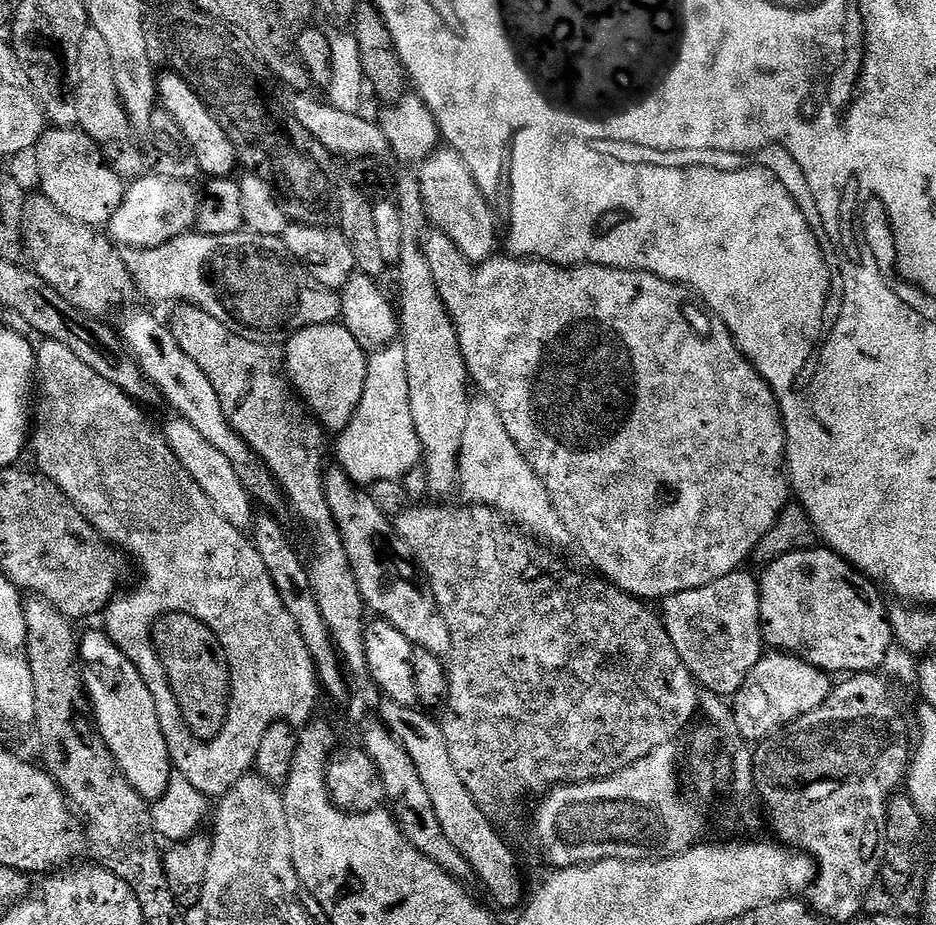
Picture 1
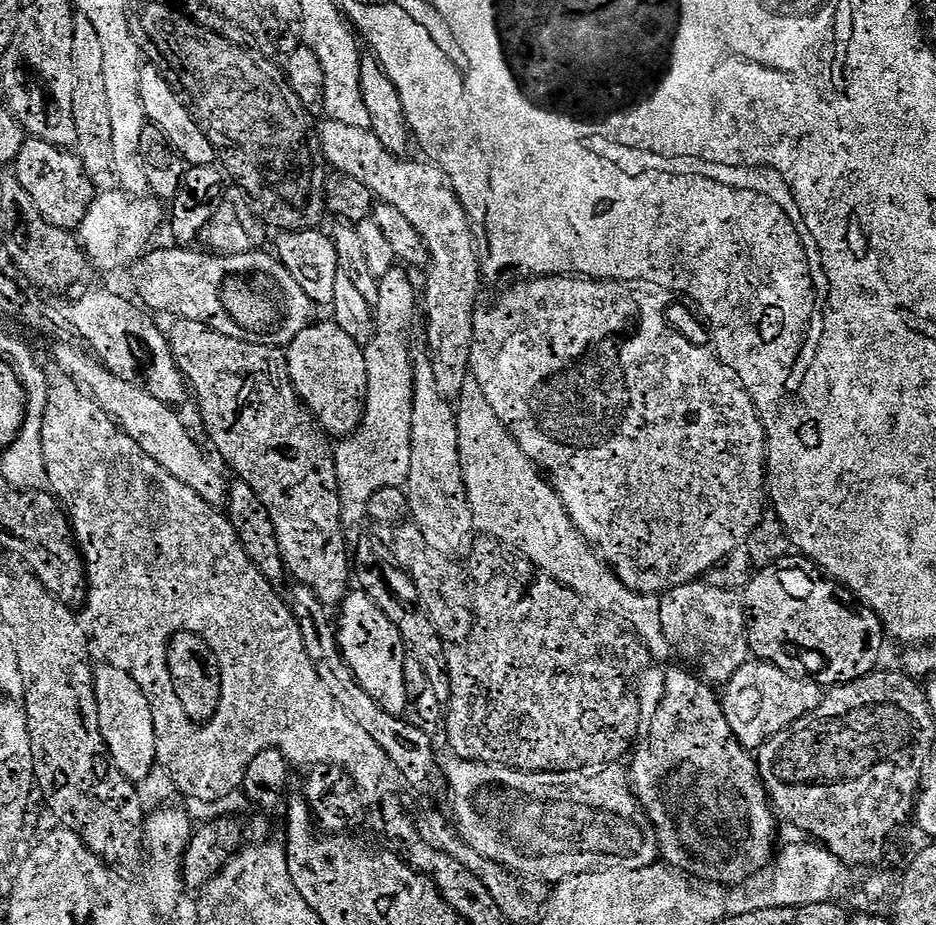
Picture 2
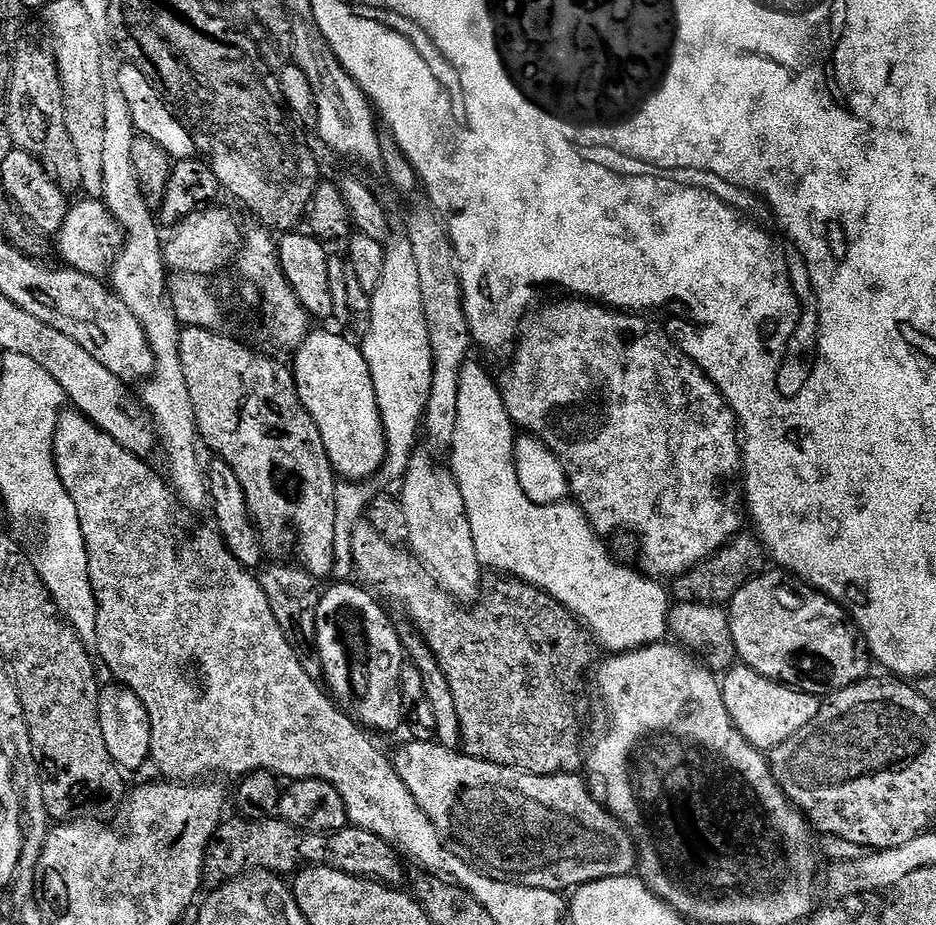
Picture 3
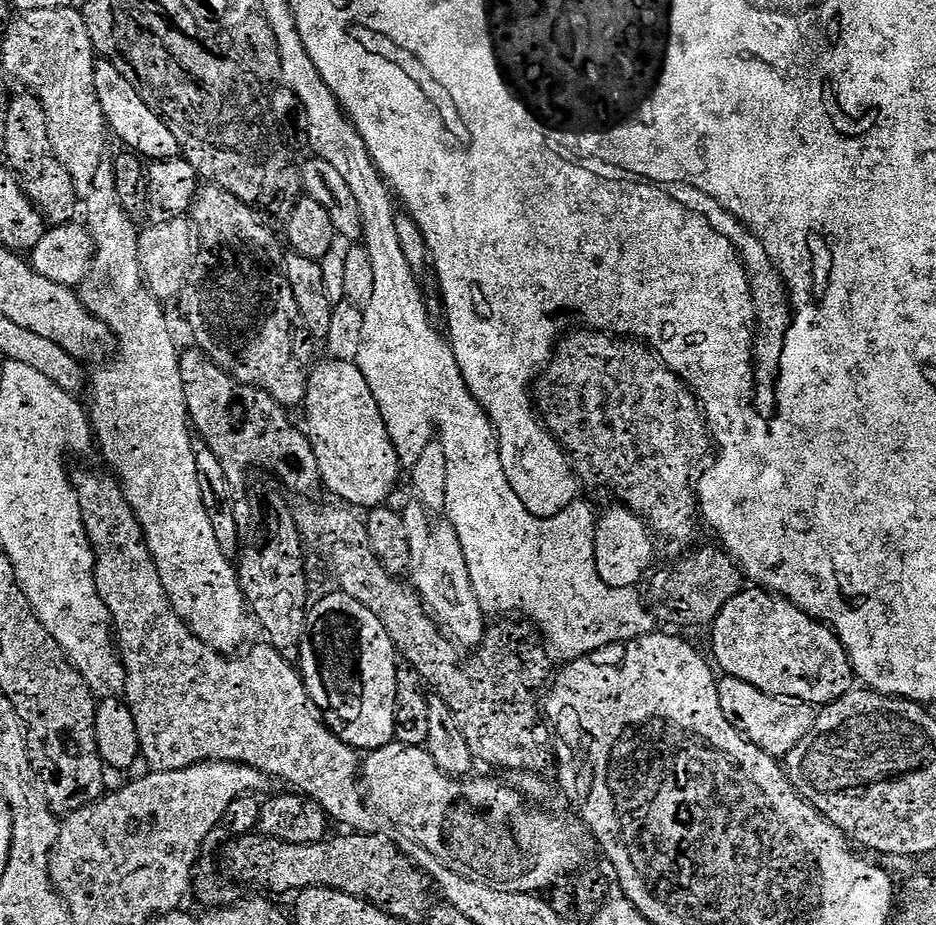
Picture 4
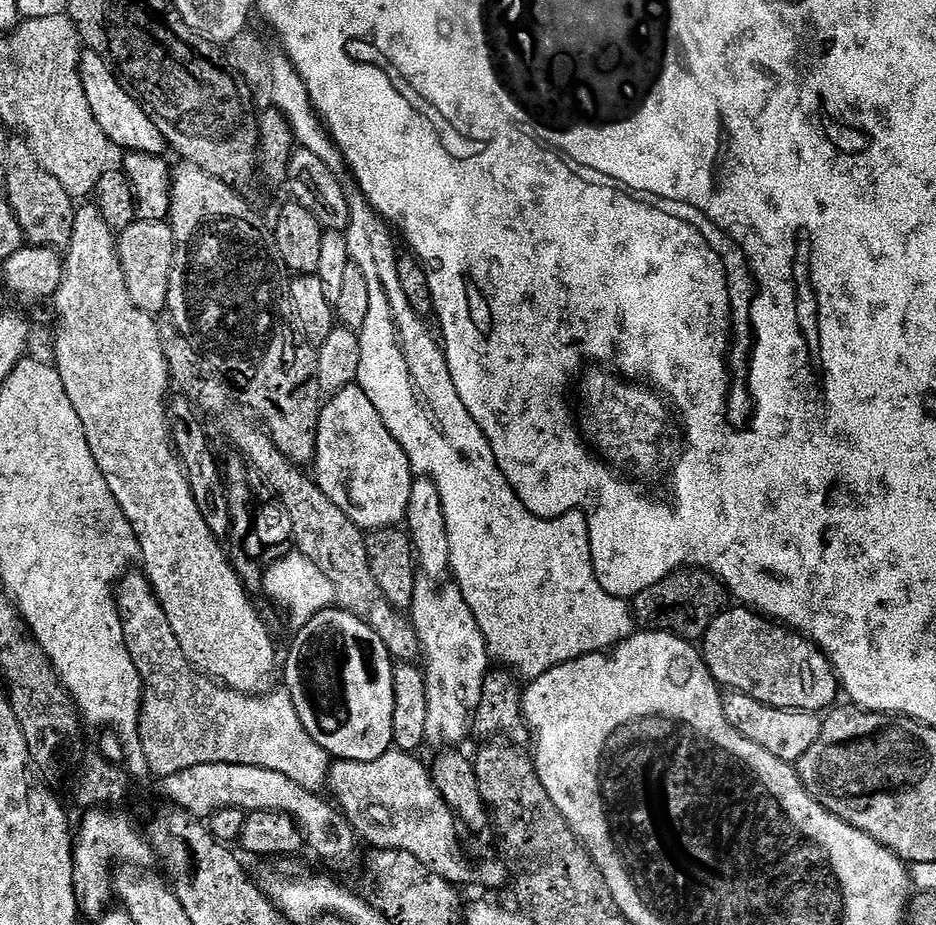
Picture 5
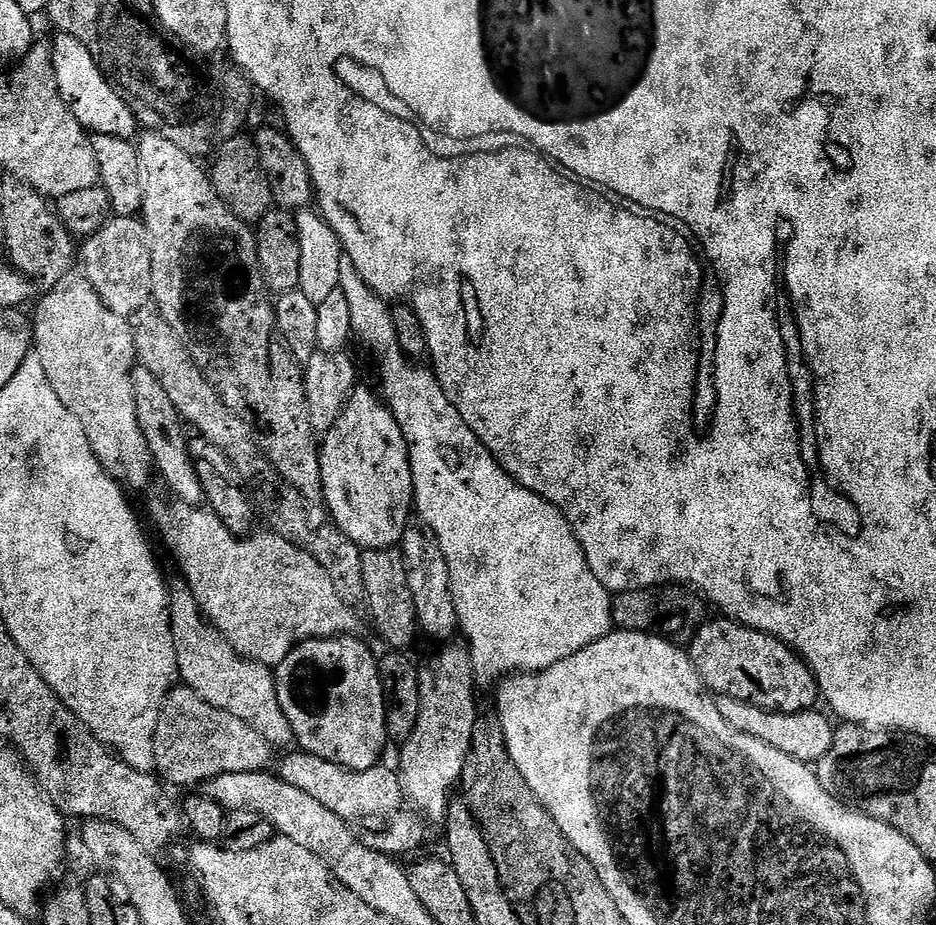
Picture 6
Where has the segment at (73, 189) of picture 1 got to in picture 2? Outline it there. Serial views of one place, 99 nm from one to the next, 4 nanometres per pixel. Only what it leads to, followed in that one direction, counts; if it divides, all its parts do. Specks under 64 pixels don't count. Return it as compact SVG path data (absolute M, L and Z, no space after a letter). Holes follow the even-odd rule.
M25 139L22 150L14 161L14 173L22 190L34 198L34 206L54 226L69 230L79 229L86 218L93 200L98 195L93 177L88 175L84 162L75 151L63 152L59 143L51 144L42 139Z

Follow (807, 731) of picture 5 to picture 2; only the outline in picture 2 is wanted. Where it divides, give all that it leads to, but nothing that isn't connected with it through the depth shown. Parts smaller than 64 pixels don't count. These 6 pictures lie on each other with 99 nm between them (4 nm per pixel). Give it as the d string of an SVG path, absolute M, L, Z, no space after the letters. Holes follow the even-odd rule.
M749 659L722 688L726 722L741 746L759 750L774 734L786 730L798 718L818 710L826 695L825 689L803 675L792 676L778 666L762 660Z

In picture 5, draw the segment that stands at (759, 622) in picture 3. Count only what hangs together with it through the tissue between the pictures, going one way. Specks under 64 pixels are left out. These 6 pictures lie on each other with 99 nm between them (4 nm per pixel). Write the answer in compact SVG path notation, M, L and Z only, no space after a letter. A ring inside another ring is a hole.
M724 612L721 616L719 613L704 632L704 664L717 685L772 708L789 708L791 712L820 714L823 708L830 707L836 692L838 696L838 681L828 657L808 642L799 648L794 641L784 640L779 627L763 628L759 619L740 612Z

